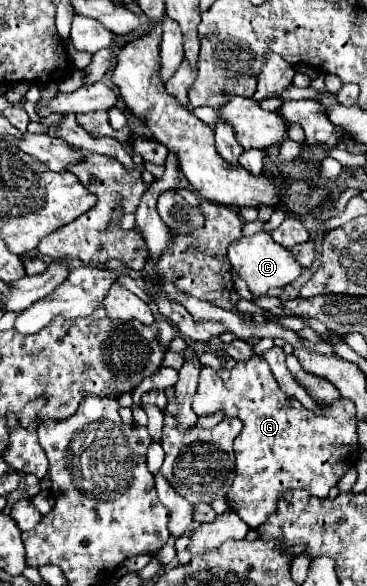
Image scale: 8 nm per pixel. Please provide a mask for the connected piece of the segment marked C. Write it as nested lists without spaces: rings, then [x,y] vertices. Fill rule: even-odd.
[[[261,230],[253,236],[243,236],[237,242],[233,242],[227,248],[227,258],[235,272],[247,282],[251,294],[255,296],[267,296],[271,288],[283,288],[289,282],[293,282],[301,274],[301,266],[295,262],[289,250],[285,250],[281,244],[277,244],[269,232]]]

